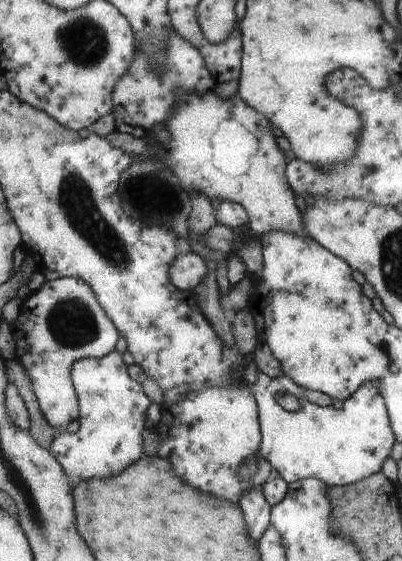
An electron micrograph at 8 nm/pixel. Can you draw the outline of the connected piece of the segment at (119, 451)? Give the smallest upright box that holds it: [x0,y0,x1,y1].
[50,351,151,480]

